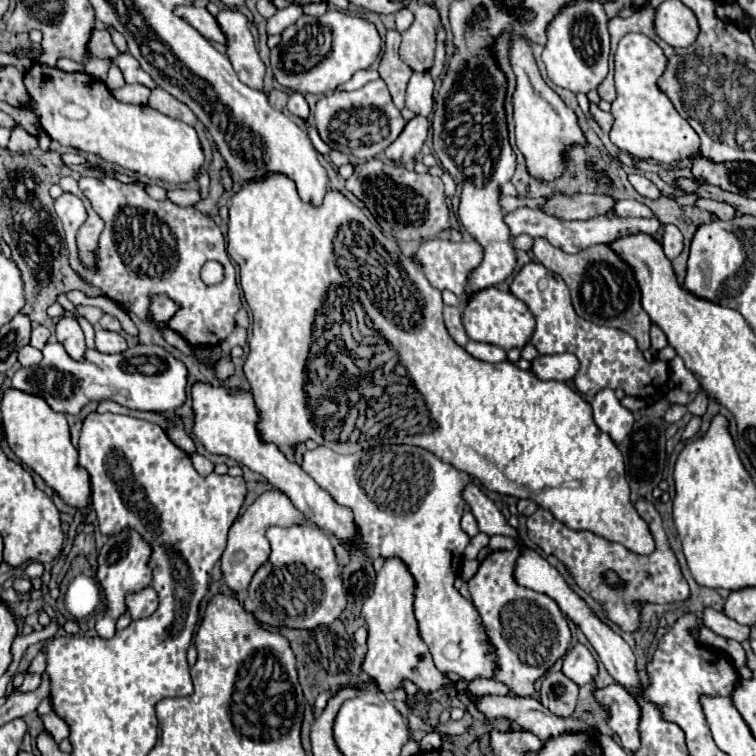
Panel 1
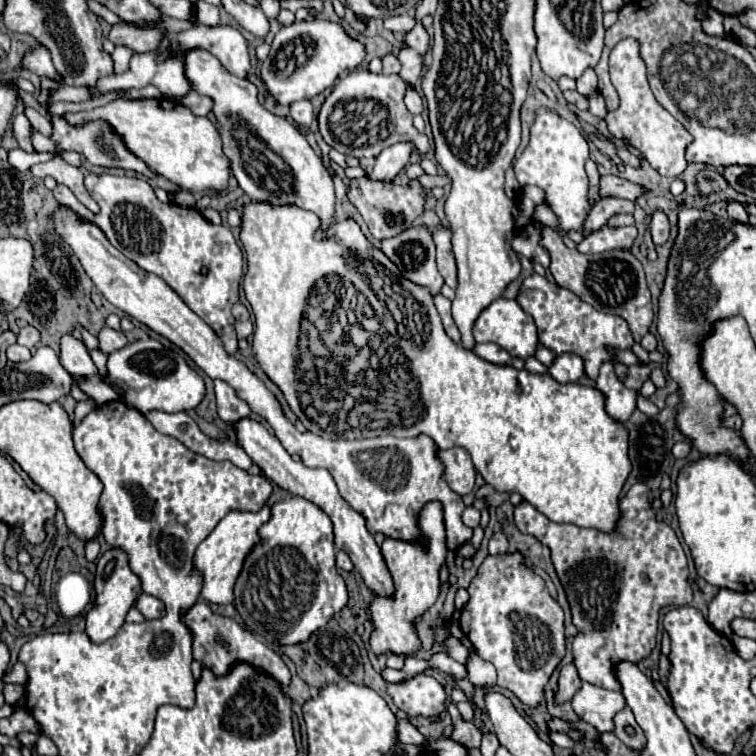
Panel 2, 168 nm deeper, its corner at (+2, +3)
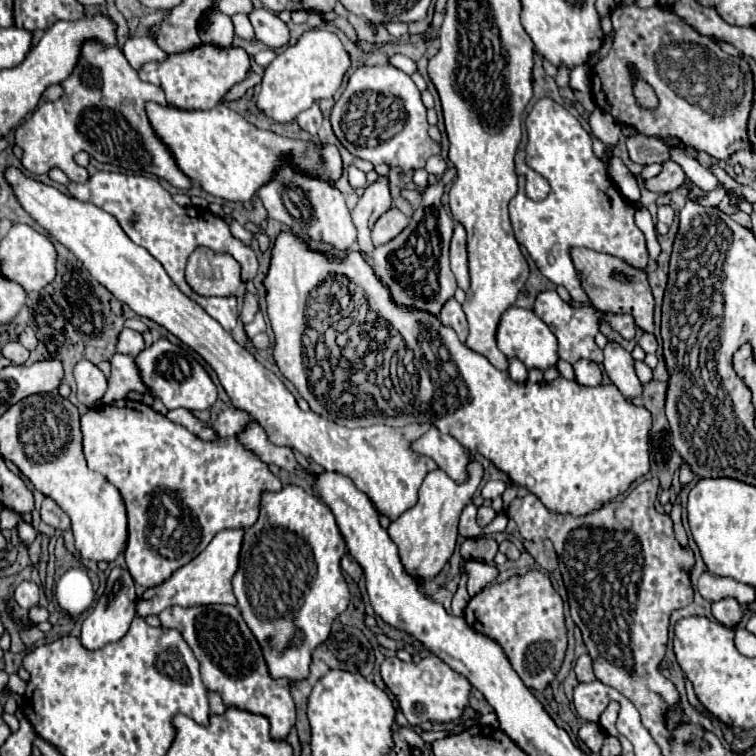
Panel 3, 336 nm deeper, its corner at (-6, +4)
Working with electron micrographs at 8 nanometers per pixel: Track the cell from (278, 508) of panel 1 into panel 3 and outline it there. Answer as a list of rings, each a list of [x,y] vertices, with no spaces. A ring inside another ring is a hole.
[[[224,529],[220,531],[212,543],[194,557],[188,565],[174,571],[164,583],[148,587],[142,597],[136,601],[136,615],[148,617],[148,615],[160,615],[166,607],[194,607],[194,605],[236,605],[236,597],[232,593],[232,575],[238,569],[238,553],[242,543],[244,531],[242,529]]]

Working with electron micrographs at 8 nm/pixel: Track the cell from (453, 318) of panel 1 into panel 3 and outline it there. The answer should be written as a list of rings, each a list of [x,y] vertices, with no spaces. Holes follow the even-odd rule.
[[[450,299],[442,307],[440,321],[442,321],[442,325],[454,329],[462,343],[466,341],[466,337],[468,337],[468,323],[466,323],[466,315],[464,315],[464,311],[462,311],[462,307],[460,307],[460,303],[456,299]]]

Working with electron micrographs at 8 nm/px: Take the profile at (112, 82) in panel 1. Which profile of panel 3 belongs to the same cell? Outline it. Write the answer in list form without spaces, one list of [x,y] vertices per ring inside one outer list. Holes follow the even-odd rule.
[[[132,37],[126,41],[124,45],[124,55],[128,59],[128,63],[132,65],[132,69],[140,69],[144,63],[150,61],[166,61],[168,53],[162,51],[154,39],[150,37]]]

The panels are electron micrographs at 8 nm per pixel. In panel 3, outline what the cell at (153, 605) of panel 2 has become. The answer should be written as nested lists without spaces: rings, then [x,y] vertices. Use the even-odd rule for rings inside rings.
[[[208,605],[208,621],[204,623],[204,639],[198,639],[198,617],[200,607],[170,607],[160,613],[160,621],[164,629],[178,629],[194,651],[200,663],[200,675],[208,691],[216,691],[222,697],[226,707],[236,707],[248,713],[258,713],[270,721],[270,737],[274,741],[286,739],[288,731],[294,725],[296,709],[290,695],[290,685],[280,679],[272,679],[268,675],[262,649],[254,635],[250,633],[248,625],[244,623],[238,607],[232,605]]]

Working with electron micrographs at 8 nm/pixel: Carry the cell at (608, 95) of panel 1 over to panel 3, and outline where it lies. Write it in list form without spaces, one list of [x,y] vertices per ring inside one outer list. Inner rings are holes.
[[[618,5],[612,13],[614,43],[606,57],[602,57],[596,67],[592,67],[592,97],[596,105],[610,113],[618,123],[630,125],[644,135],[656,137],[678,137],[680,141],[692,145],[698,151],[706,151],[716,159],[728,159],[738,149],[750,149],[746,137],[748,113],[752,107],[752,73],[742,57],[726,55],[714,41],[696,33],[680,17],[662,7],[642,9],[634,5]],[[632,73],[646,81],[658,97],[654,109],[638,107],[632,91]]]

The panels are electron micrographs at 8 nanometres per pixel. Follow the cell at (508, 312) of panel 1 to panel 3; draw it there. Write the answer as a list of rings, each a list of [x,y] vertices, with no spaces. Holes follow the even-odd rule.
[[[510,307],[500,321],[498,327],[498,347],[506,357],[518,357],[528,369],[540,369],[546,371],[550,367],[556,367],[558,363],[558,339],[556,335],[548,329],[548,325],[534,315],[530,309],[522,307]]]

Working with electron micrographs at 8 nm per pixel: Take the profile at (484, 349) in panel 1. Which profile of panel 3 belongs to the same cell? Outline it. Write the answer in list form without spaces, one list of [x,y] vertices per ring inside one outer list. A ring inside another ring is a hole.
[[[508,359],[510,361],[510,369],[508,369],[508,375],[514,379],[514,381],[526,381],[528,379],[528,369],[522,361],[518,359]]]

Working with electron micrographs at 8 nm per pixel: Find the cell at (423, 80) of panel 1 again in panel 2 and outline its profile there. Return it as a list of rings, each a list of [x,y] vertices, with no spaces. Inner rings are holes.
[[[406,86],[406,96],[404,96],[404,102],[406,102],[406,108],[412,112],[412,114],[420,114],[424,104],[422,104],[422,98],[418,94],[416,88],[412,86]]]

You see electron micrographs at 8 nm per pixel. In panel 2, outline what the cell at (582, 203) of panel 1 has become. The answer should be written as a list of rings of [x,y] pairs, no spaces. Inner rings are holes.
[[[602,176],[600,182],[600,198],[626,198],[636,200],[640,194],[644,194],[644,188],[638,184],[632,184],[620,176]]]

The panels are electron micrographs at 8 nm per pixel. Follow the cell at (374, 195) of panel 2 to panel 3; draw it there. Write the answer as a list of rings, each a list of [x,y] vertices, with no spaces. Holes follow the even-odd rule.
[[[398,209],[386,211],[386,213],[376,221],[376,225],[374,225],[374,229],[372,229],[372,243],[374,243],[374,247],[392,241],[408,223],[410,223],[410,219],[408,219],[404,213],[400,213]]]

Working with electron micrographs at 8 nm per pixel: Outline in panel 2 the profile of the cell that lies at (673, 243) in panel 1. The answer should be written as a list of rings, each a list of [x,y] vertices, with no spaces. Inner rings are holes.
[[[656,210],[652,214],[652,222],[650,222],[650,234],[652,234],[652,240],[656,246],[664,246],[670,238],[670,222],[668,222],[668,216],[660,210]]]

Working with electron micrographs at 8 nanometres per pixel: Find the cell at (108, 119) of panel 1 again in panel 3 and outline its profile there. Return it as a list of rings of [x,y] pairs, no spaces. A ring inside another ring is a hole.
[[[148,103],[146,113],[154,131],[178,161],[178,167],[192,181],[200,183],[204,191],[226,201],[250,201],[258,189],[266,185],[266,181],[272,181],[274,173],[286,163],[302,175],[318,177],[330,183],[338,181],[342,175],[342,159],[336,145],[290,139],[268,129],[258,129],[224,103],[218,103],[210,111],[182,111],[170,105],[160,107],[156,103]]]

